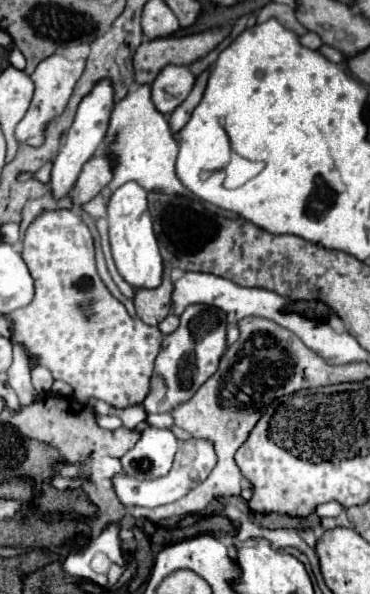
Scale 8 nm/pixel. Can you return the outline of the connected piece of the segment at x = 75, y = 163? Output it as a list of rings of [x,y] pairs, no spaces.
[[[99,79],[93,89],[81,99],[79,107],[77,107],[77,113],[75,113],[75,121],[71,125],[71,129],[67,131],[65,139],[63,139],[63,145],[55,157],[55,163],[53,163],[53,171],[51,171],[51,189],[53,189],[53,195],[59,199],[63,195],[67,195],[83,165],[99,151],[101,143],[105,141],[105,135],[107,135],[107,127],[109,127],[109,119],[111,119],[111,111],[115,107],[115,101],[113,101],[113,81],[111,79]]]

